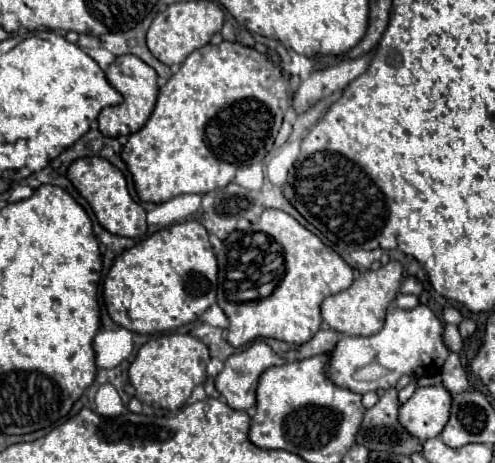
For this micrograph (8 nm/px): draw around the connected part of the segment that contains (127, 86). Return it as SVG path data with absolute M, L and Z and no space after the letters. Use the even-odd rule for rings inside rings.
M125 54L125 56L115 58L115 62L105 70L105 76L107 76L109 84L123 96L123 102L119 106L109 106L109 108L101 110L101 114L97 118L99 130L105 136L113 136L113 138L129 136L129 134L137 132L153 112L157 92L159 92L159 88L157 88L157 72L151 66L147 66L143 60L139 60L137 56Z

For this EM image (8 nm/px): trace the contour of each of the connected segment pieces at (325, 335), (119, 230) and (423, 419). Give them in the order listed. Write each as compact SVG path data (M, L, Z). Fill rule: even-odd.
M319 330L307 344L297 348L297 358L303 360L303 358L311 358L311 356L317 356L317 354L331 352L337 338L339 338L339 334L335 330Z
M97 156L79 158L67 168L67 178L77 188L77 192L89 202L89 206L97 216L97 222L107 232L117 236L127 236L127 238L141 238L147 232L145 210L129 196L125 176L113 164Z
M443 386L417 388L415 394L399 406L399 424L419 442L441 434L449 420L451 394Z

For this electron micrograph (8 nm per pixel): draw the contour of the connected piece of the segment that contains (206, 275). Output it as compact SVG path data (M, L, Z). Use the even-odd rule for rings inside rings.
M177 222L115 258L105 282L103 300L111 320L137 334L175 330L197 320L215 304L217 260L207 230L197 222Z

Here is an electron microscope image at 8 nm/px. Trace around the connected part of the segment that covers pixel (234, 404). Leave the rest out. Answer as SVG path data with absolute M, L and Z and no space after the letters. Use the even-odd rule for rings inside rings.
M253 342L247 350L225 360L225 368L215 376L215 388L233 410L247 410L255 404L255 388L261 372L283 362L265 342Z

